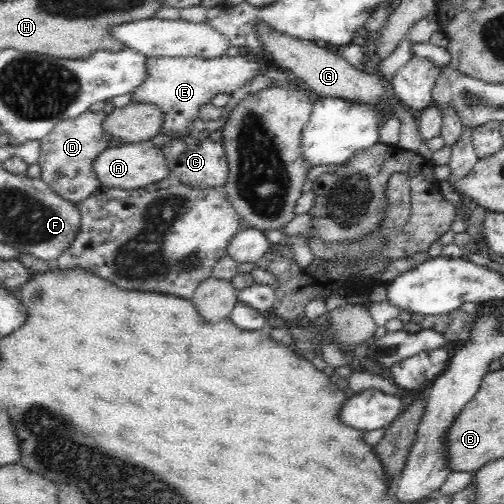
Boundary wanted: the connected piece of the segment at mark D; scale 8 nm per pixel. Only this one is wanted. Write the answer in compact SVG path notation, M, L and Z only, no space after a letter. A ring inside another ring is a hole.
M102 111L83 112L76 118L58 122L50 134L40 140L40 178L54 190L54 193L74 205L91 196L99 186L92 170L92 163L100 152L108 148L111 139L109 134L102 132L100 128L100 122L105 116Z

